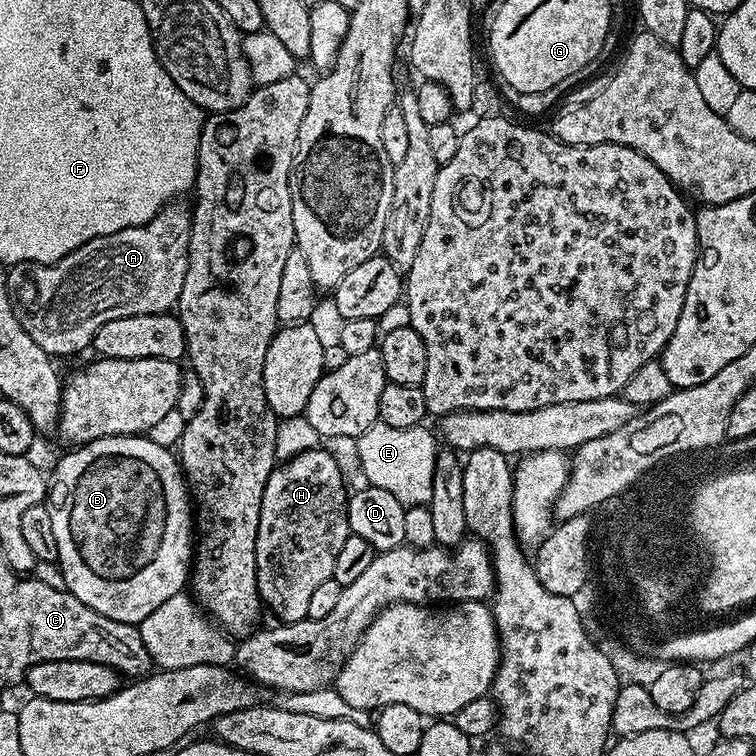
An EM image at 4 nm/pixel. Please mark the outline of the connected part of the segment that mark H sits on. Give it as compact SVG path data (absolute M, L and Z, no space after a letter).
M319 446L307 449L294 457L290 457L288 460L277 463L276 467L272 469L270 478L266 482L266 490L262 494L258 538L256 539L256 585L260 591L263 607L267 611L269 608L277 616L275 619L281 624L293 624L294 622L302 622L308 619L310 597L315 594L318 586L322 586L322 582L332 579L334 562L338 562L338 553L342 551L342 546L345 544L348 535L350 535L348 530L348 497L350 495L350 488L344 485L344 472L340 469L339 462L324 448L324 446Z

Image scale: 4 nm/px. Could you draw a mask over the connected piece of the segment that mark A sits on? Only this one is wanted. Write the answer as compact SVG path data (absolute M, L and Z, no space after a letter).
M176 202L169 204L153 220L142 226L91 237L82 246L78 246L78 250L66 254L53 264L25 262L11 265L8 268L10 302L26 334L30 334L30 338L34 338L34 342L38 342L38 346L42 346L42 350L46 350L49 356L59 358L87 349L96 331L106 326L106 322L114 322L114 318L172 312L182 294L182 282L186 278L192 229L189 209L179 208L178 205Z

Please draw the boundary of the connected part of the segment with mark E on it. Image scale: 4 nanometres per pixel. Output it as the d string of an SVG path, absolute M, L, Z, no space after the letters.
M379 422L371 424L355 441L356 456L369 485L373 488L390 490L398 502L405 506L430 502L434 486L434 466L438 451L437 437L428 426L418 428L395 428Z

